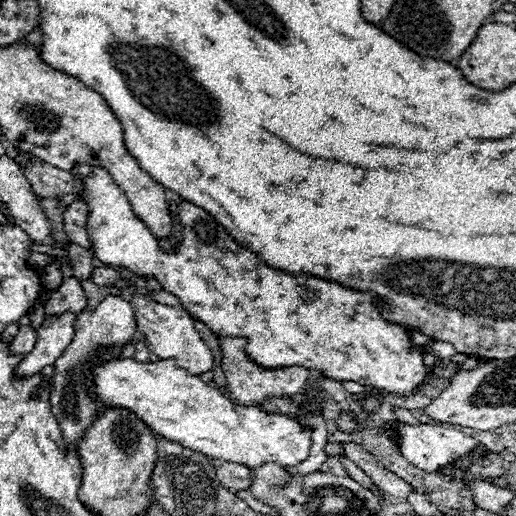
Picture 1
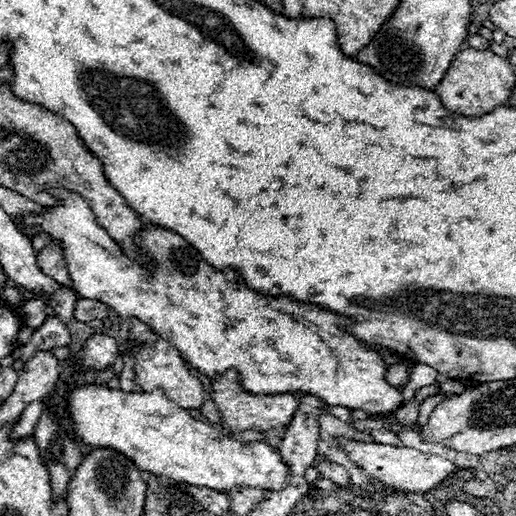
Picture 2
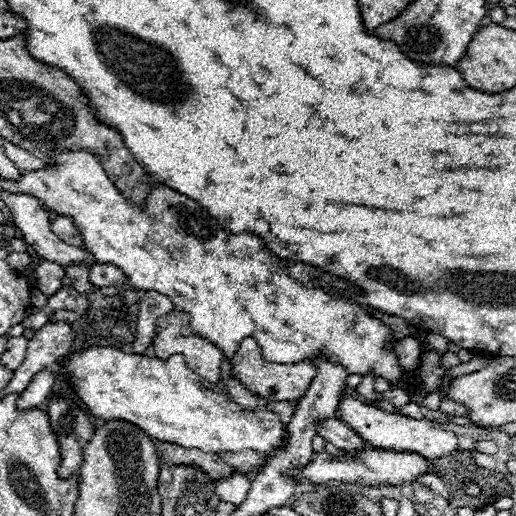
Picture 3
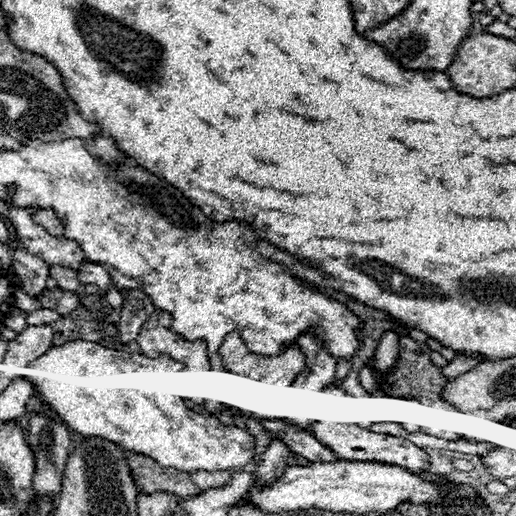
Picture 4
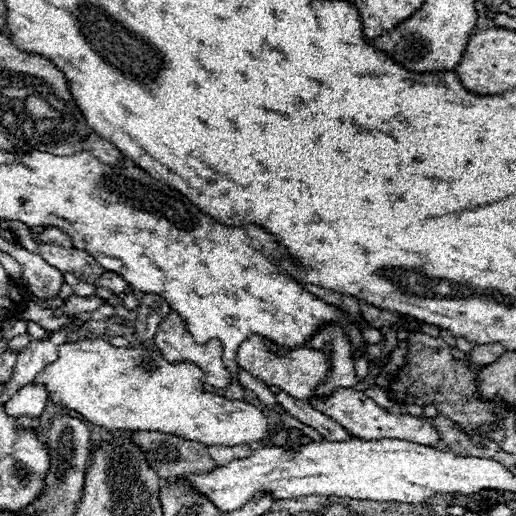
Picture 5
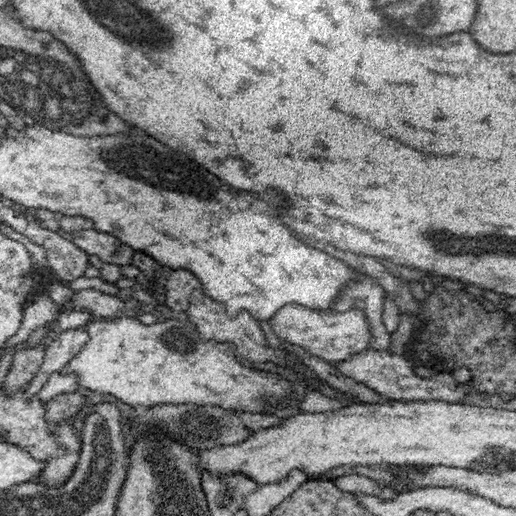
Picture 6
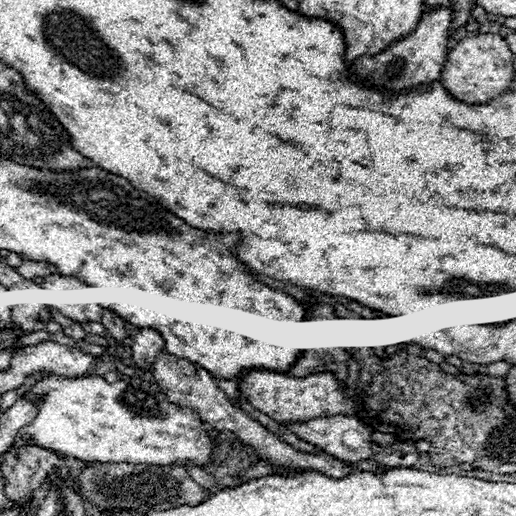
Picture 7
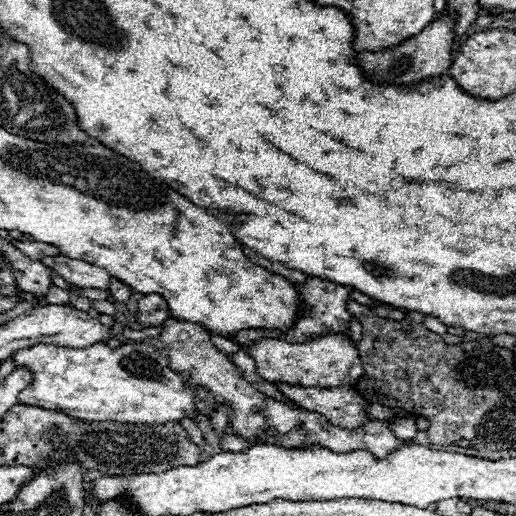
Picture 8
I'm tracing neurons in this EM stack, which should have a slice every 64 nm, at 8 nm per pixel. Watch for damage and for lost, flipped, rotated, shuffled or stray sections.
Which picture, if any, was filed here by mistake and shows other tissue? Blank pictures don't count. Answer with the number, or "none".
none

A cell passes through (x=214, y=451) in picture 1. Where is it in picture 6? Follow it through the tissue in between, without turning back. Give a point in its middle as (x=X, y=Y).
(x=166, y=364)

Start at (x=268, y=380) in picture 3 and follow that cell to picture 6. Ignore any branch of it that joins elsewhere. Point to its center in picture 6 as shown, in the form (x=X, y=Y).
(x=334, y=337)

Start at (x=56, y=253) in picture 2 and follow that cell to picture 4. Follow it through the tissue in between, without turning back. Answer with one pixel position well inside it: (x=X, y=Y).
(x=47, y=219)

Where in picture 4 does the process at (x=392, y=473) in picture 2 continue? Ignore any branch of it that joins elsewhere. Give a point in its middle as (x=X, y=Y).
(x=352, y=443)

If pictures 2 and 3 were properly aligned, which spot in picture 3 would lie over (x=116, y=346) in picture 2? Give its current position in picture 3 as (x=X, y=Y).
(x=132, y=312)

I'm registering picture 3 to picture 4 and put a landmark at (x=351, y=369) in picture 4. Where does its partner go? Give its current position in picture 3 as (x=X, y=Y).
(x=368, y=373)

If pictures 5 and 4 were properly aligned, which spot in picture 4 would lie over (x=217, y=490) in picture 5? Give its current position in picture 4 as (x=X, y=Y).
(x=194, y=513)

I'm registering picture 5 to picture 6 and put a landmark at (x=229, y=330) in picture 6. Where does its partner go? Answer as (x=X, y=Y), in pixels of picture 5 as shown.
(x=197, y=357)

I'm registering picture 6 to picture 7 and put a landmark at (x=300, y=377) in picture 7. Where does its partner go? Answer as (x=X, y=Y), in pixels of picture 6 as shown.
(x=335, y=311)

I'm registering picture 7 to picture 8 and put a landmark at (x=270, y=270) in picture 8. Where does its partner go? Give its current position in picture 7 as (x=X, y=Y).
(x=263, y=282)

